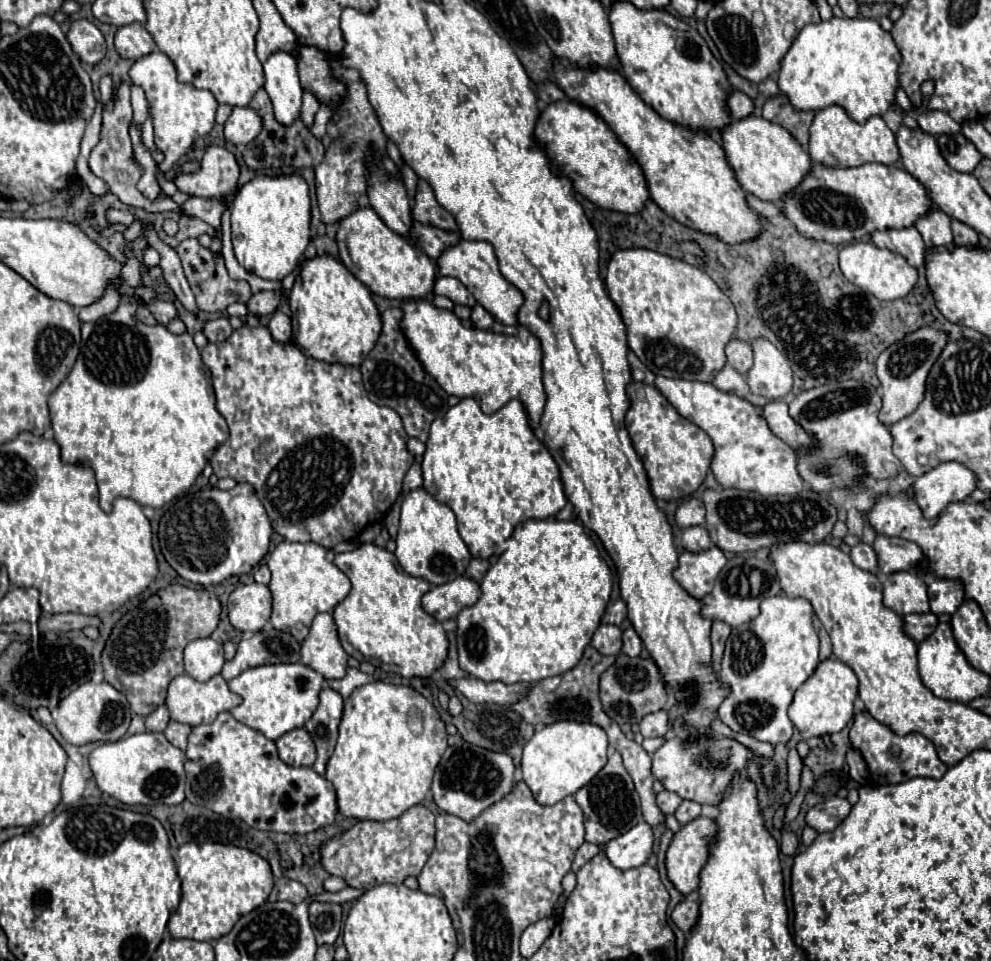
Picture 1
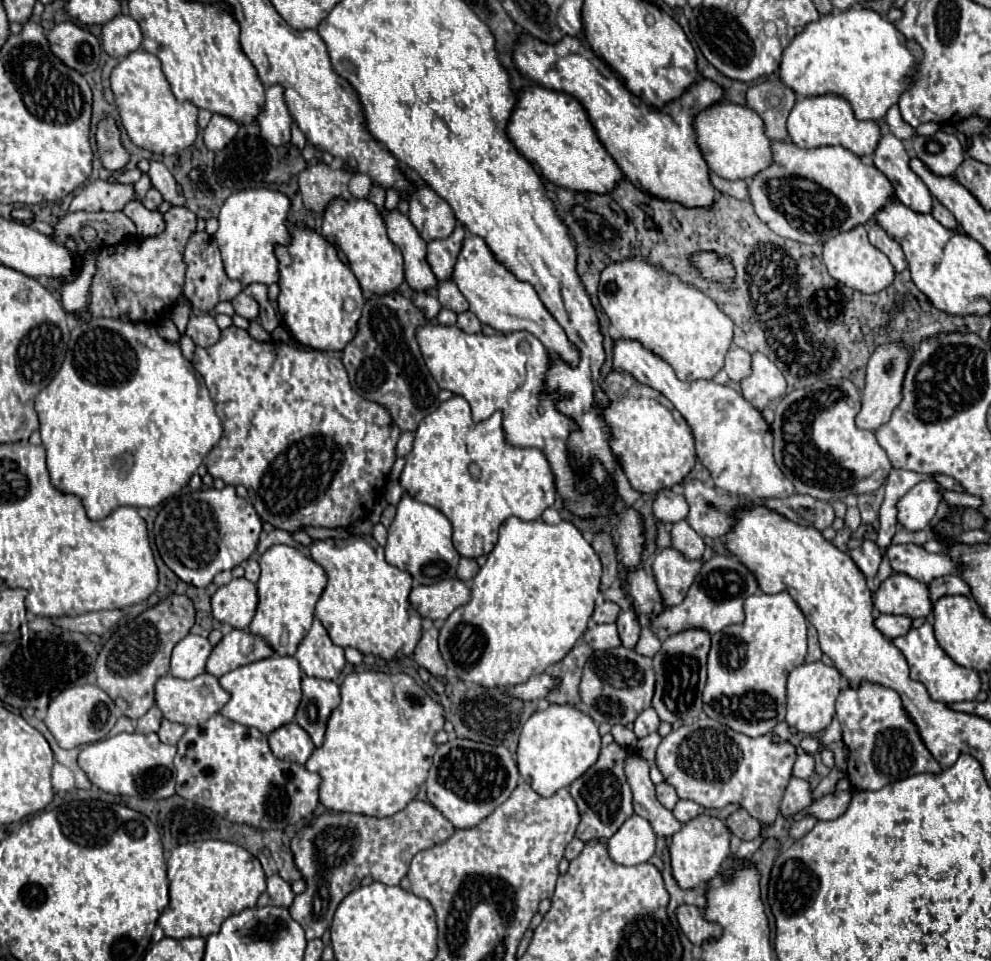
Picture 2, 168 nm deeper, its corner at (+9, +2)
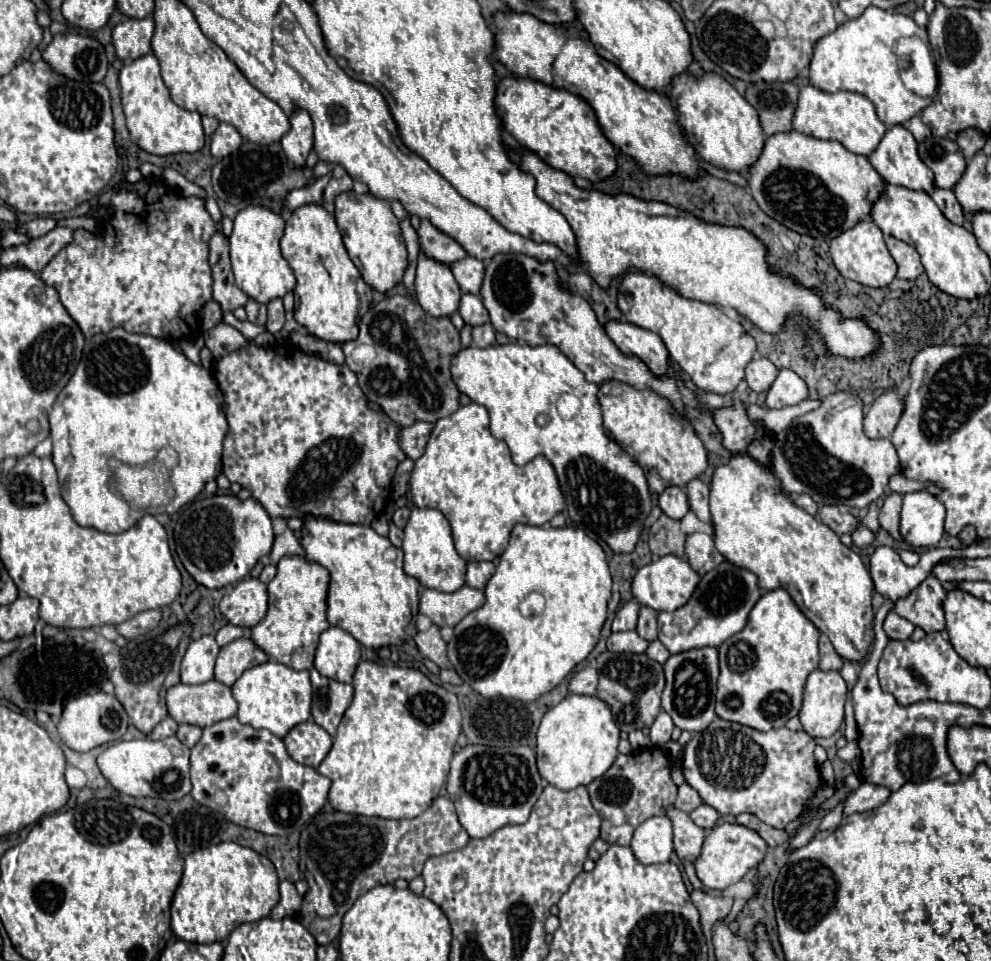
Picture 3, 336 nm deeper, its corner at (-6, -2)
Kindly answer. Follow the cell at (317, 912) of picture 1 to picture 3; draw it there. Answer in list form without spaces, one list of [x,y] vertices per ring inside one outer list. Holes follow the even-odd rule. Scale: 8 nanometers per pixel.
[[[448,797],[434,799],[416,819],[388,821],[340,811],[318,813],[300,835],[300,855],[306,855],[304,877],[310,885],[304,895],[300,923],[314,935],[318,945],[328,945],[338,937],[342,917],[362,893],[396,879],[412,881],[422,873],[426,859],[458,851],[468,841],[470,837],[460,825],[454,803]]]

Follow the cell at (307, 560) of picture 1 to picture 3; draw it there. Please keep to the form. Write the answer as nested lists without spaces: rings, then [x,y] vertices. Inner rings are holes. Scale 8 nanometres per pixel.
[[[286,555],[278,561],[278,573],[268,583],[268,613],[252,629],[252,641],[274,661],[292,669],[312,669],[318,637],[330,627],[326,619],[330,573],[318,563],[310,563],[300,555]]]

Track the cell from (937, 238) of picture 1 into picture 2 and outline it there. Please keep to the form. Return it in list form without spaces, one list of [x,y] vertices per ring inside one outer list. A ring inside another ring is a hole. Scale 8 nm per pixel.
[[[891,133],[881,135],[873,153],[873,165],[891,181],[901,203],[913,211],[931,213],[933,197],[921,177],[909,167],[909,153],[901,139]]]

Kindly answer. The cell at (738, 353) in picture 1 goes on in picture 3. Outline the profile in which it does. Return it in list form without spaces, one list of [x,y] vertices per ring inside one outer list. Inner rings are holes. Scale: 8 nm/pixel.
[[[754,355],[754,359],[746,365],[746,381],[748,387],[756,393],[766,393],[778,375],[776,365],[770,359]]]

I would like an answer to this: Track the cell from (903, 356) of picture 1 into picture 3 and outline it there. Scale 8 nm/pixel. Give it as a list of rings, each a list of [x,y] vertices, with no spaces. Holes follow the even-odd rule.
[[[898,389],[884,391],[868,409],[864,417],[864,433],[872,439],[890,437],[900,415],[904,413],[904,395]]]

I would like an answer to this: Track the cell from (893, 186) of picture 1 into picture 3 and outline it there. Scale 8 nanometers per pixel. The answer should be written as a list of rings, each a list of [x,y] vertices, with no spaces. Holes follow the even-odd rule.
[[[798,131],[788,133],[776,133],[766,139],[764,151],[760,159],[750,167],[750,191],[760,209],[776,219],[778,223],[784,223],[788,229],[810,235],[820,241],[836,239],[842,231],[848,231],[856,227],[858,221],[864,221],[870,215],[872,203],[884,195],[886,181],[884,177],[868,163],[864,155],[850,153],[842,143],[838,141],[820,141],[808,135],[802,135]]]

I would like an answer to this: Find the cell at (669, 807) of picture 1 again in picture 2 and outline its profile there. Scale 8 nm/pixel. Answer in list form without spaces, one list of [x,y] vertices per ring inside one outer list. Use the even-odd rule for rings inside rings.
[[[665,781],[657,785],[657,799],[659,799],[659,801],[661,801],[661,805],[665,805],[667,809],[673,809],[673,807],[675,807],[675,803],[679,801],[675,787],[671,787],[671,785],[669,785],[669,783],[665,783]]]

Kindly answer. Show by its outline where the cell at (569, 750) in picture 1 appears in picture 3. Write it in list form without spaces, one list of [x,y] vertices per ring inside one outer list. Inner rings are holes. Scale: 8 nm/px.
[[[568,695],[542,717],[538,727],[535,747],[538,773],[560,791],[588,785],[602,777],[614,763],[618,739],[620,731],[604,701],[588,695]]]

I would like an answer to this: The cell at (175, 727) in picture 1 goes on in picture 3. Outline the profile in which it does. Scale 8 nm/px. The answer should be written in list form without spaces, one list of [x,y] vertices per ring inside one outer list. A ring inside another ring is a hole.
[[[180,725],[176,737],[186,745],[186,747],[194,747],[198,743],[198,739],[202,737],[202,729],[196,725]]]

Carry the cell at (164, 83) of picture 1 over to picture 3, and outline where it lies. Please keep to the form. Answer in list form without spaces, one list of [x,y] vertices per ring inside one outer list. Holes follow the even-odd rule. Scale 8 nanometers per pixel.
[[[152,53],[122,67],[120,89],[130,141],[136,143],[140,149],[152,155],[172,155],[172,153],[196,153],[204,147],[200,113],[186,111],[174,103],[166,83],[160,77],[158,59]]]

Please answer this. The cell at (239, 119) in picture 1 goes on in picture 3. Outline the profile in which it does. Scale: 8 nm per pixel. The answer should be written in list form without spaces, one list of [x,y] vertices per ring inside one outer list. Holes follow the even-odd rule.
[[[220,123],[220,127],[216,129],[216,133],[212,135],[212,143],[210,143],[210,151],[216,159],[224,159],[230,153],[238,151],[242,143],[242,135],[238,133],[238,129],[230,123]]]

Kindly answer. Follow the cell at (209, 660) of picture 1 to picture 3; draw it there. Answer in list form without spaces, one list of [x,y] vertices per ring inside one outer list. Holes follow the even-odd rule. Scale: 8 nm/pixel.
[[[210,635],[192,641],[182,659],[182,683],[206,683],[214,679],[214,663],[218,651],[220,647]]]

